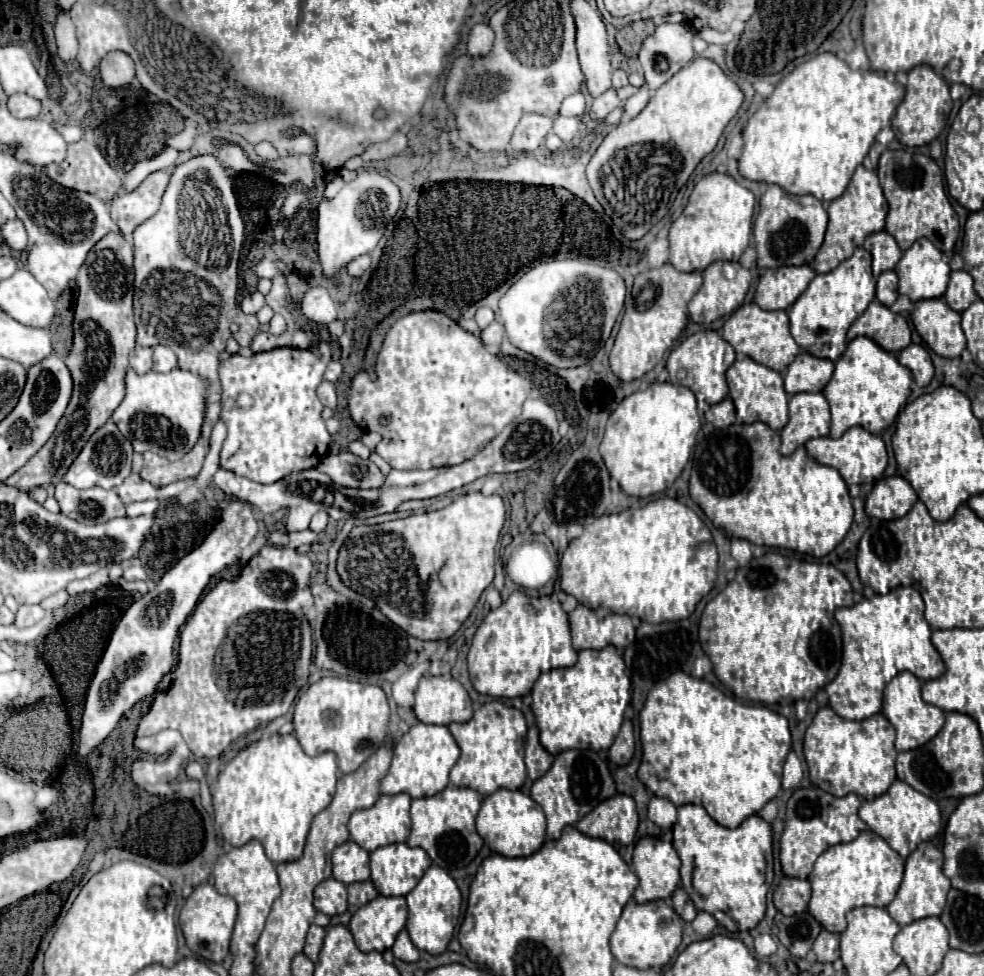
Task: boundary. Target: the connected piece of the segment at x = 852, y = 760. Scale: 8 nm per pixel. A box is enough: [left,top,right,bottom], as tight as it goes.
[804,706,896,800]

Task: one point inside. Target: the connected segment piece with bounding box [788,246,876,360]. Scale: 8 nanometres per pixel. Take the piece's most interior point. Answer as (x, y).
(819, 319)

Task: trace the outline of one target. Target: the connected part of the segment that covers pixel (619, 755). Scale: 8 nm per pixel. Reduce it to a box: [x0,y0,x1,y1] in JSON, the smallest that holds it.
[608,720,634,766]

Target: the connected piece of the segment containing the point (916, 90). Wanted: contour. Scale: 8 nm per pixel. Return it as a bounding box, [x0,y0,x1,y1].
[892,64,952,146]

